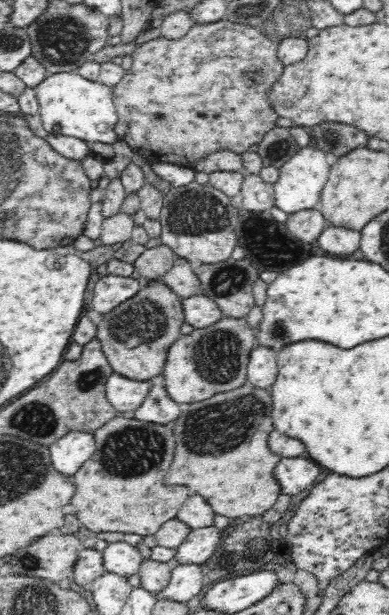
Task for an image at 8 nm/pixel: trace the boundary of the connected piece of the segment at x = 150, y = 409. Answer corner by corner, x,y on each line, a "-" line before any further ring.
154,387
134,411
136,420
169,426
179,416
179,410
180,404
169,396
166,387

